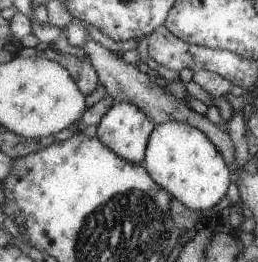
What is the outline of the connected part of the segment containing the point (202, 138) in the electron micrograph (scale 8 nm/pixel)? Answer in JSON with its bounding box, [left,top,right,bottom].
[143,120,230,212]

